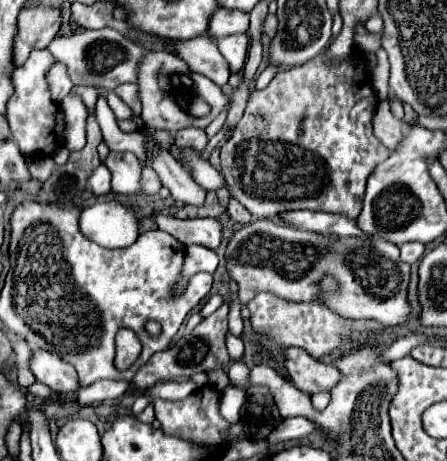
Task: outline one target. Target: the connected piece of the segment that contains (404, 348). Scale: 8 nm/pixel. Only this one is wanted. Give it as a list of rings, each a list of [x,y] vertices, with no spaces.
[[[411,335],[411,337],[403,337],[403,339],[397,339],[383,355],[383,361],[395,361],[399,357],[405,357],[409,355],[409,351],[415,347],[415,345],[421,345],[425,343],[425,337],[417,337],[417,335]]]

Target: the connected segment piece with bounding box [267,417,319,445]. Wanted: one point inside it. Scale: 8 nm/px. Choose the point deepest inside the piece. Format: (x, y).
(295, 427)

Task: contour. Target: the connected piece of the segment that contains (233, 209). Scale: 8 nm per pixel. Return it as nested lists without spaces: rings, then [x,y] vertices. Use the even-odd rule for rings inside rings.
[[[229,199],[229,205],[227,205],[227,213],[231,215],[233,221],[239,221],[239,223],[247,223],[251,221],[251,213],[237,201],[237,199]]]

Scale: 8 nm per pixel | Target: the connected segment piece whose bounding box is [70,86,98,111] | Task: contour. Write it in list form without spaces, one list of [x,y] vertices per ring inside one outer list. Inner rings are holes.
[[[73,86],[71,94],[79,96],[89,109],[95,111],[97,101],[97,89],[91,86]]]

